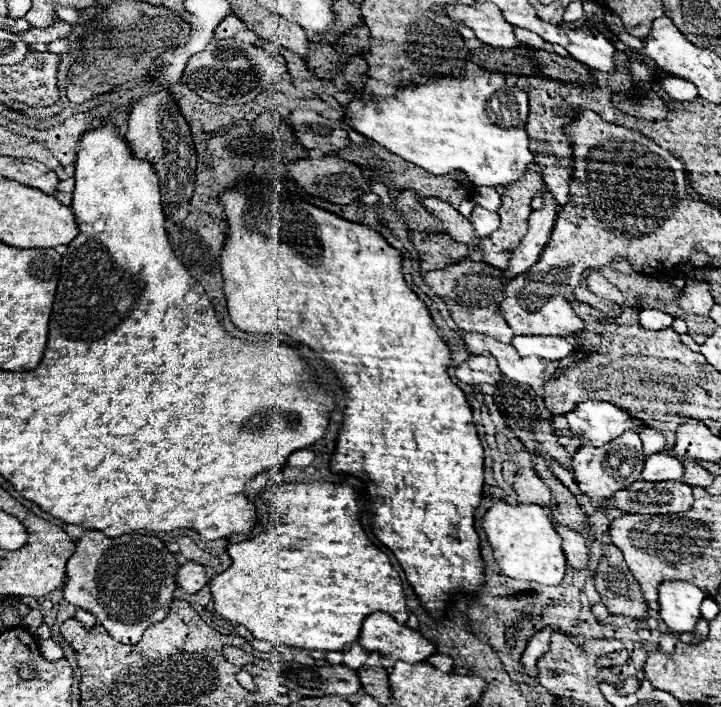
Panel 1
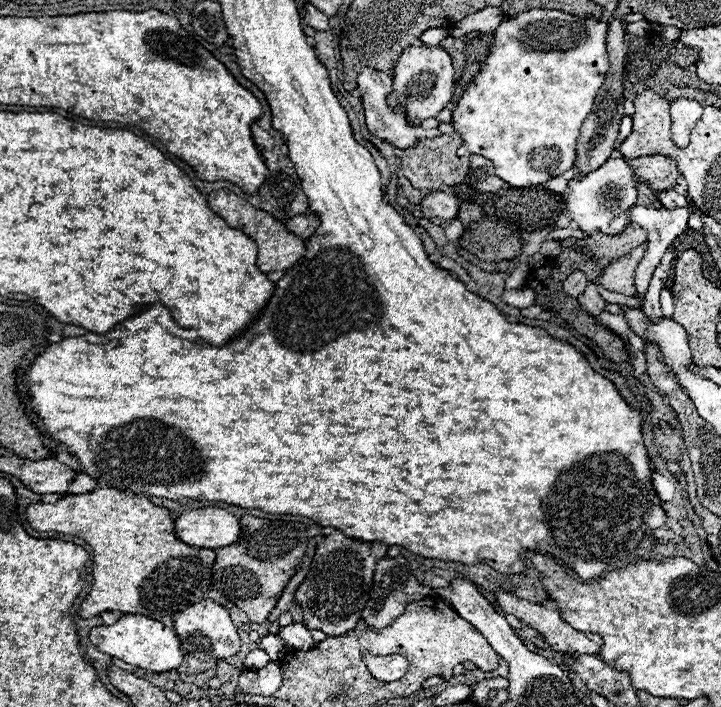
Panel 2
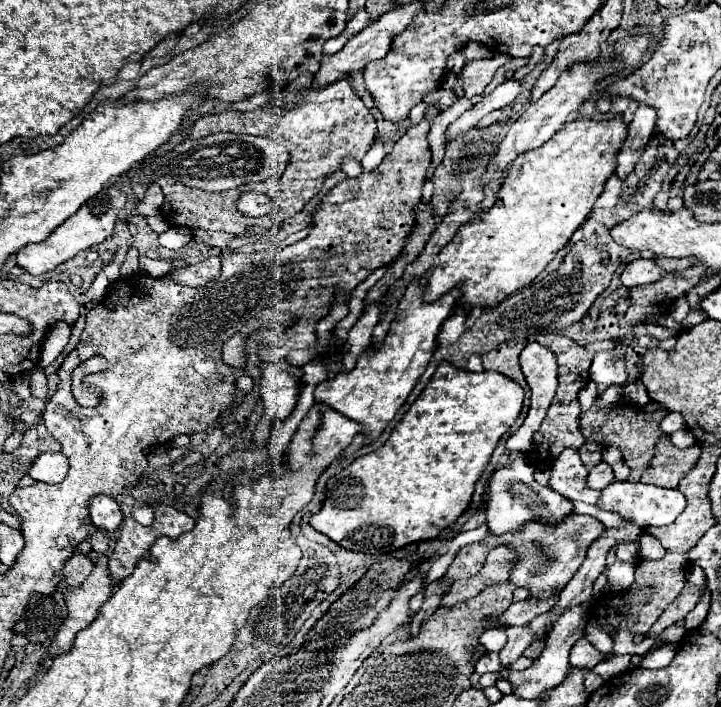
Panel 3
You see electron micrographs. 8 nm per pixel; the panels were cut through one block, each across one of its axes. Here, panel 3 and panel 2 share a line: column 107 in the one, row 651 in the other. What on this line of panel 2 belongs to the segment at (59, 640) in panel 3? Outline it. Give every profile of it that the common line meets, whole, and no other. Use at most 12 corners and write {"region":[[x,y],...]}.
{"region":[[496,594],[498,606],[538,630],[552,650],[600,656],[604,640],[556,610]]}

